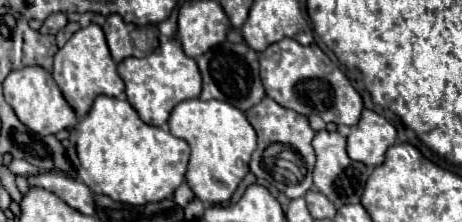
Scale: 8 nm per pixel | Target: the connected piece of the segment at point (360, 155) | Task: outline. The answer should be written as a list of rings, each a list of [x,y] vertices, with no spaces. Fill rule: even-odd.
[[[364,110],[360,122],[356,126],[352,126],[352,132],[348,136],[348,152],[350,152],[352,160],[364,162],[366,166],[378,166],[378,164],[382,164],[384,154],[394,144],[394,140],[396,140],[396,128],[386,118],[378,116],[376,112]]]

